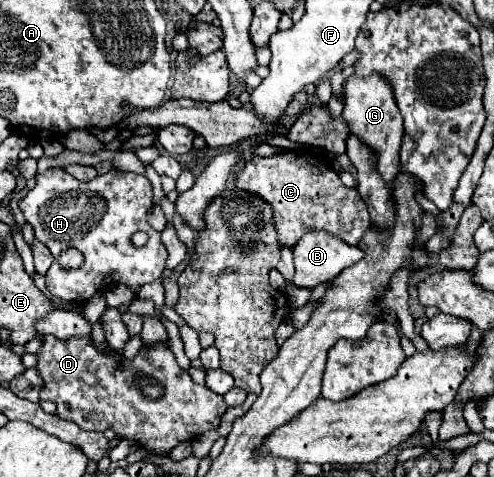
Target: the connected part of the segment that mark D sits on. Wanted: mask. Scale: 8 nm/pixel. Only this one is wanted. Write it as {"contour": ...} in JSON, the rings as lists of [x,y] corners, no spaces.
{"contour":[[[49,335],[43,339],[37,357],[39,357],[37,371],[45,381],[41,391],[41,401],[57,403],[57,415],[61,419],[73,421],[87,431],[113,429],[119,439],[135,439],[141,443],[143,449],[155,455],[167,455],[179,443],[193,441],[205,431],[217,429],[227,409],[223,397],[213,393],[205,385],[197,385],[189,377],[189,373],[177,365],[175,355],[163,343],[141,349],[137,357],[127,363],[121,353],[115,351],[111,351],[109,355],[99,353],[89,337],[75,337],[69,341],[61,341]]]}

